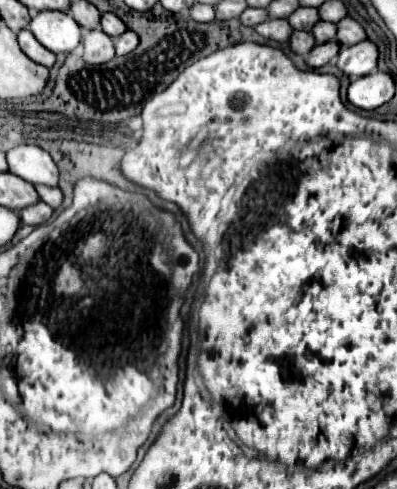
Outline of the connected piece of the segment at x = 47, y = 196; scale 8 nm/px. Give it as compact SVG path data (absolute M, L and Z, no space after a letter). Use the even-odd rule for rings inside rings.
M37 184L37 186L35 186L35 190L37 190L39 198L41 198L45 204L49 204L51 208L57 208L57 206L61 204L61 198L63 198L63 194L61 194L61 190L59 190L59 188L51 188L51 186Z

